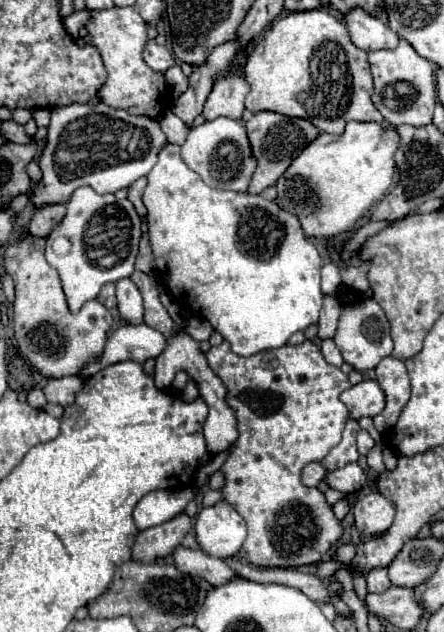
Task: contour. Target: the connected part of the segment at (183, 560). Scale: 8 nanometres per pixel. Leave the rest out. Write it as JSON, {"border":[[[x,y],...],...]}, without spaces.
{"border":[[[178,546],[174,550],[172,558],[174,558],[174,564],[182,572],[196,576],[196,578],[202,578],[212,586],[220,586],[220,584],[224,584],[236,576],[236,572],[232,568],[228,568],[224,564],[224,560],[208,556],[202,550],[190,550],[190,548]]]}

